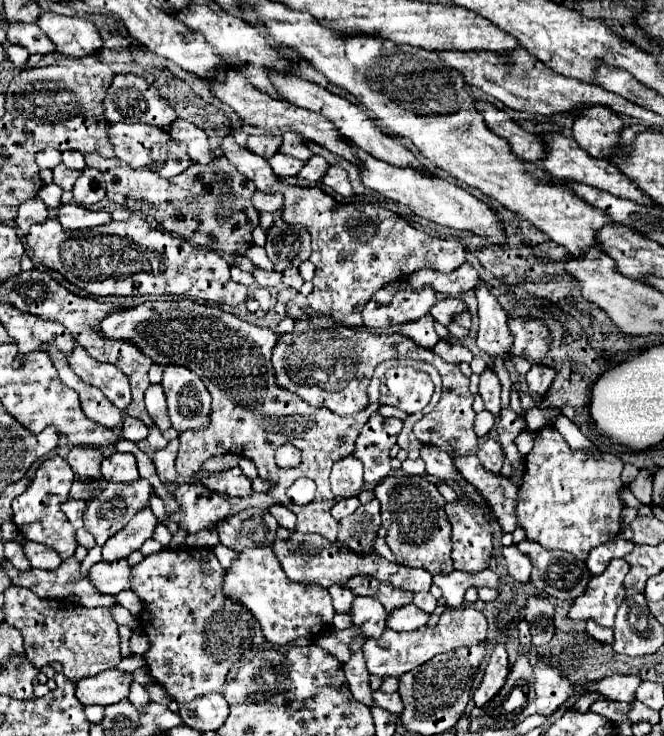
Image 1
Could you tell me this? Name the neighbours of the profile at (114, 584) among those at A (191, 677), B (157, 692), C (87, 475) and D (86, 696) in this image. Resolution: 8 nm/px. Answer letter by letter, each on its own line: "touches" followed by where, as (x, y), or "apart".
A: touches (130, 576)
B: apart
C: apart
D: apart

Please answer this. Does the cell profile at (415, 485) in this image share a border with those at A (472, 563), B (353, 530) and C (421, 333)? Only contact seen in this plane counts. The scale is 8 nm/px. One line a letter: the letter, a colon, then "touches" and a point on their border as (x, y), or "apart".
A: touches (450, 537)
B: touches (379, 510)
C: apart

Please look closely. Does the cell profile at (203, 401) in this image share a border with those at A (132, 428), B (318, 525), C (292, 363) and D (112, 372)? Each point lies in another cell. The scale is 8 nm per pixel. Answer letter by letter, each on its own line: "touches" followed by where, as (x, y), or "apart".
A: apart
B: touches (206, 389)
C: apart
D: apart

